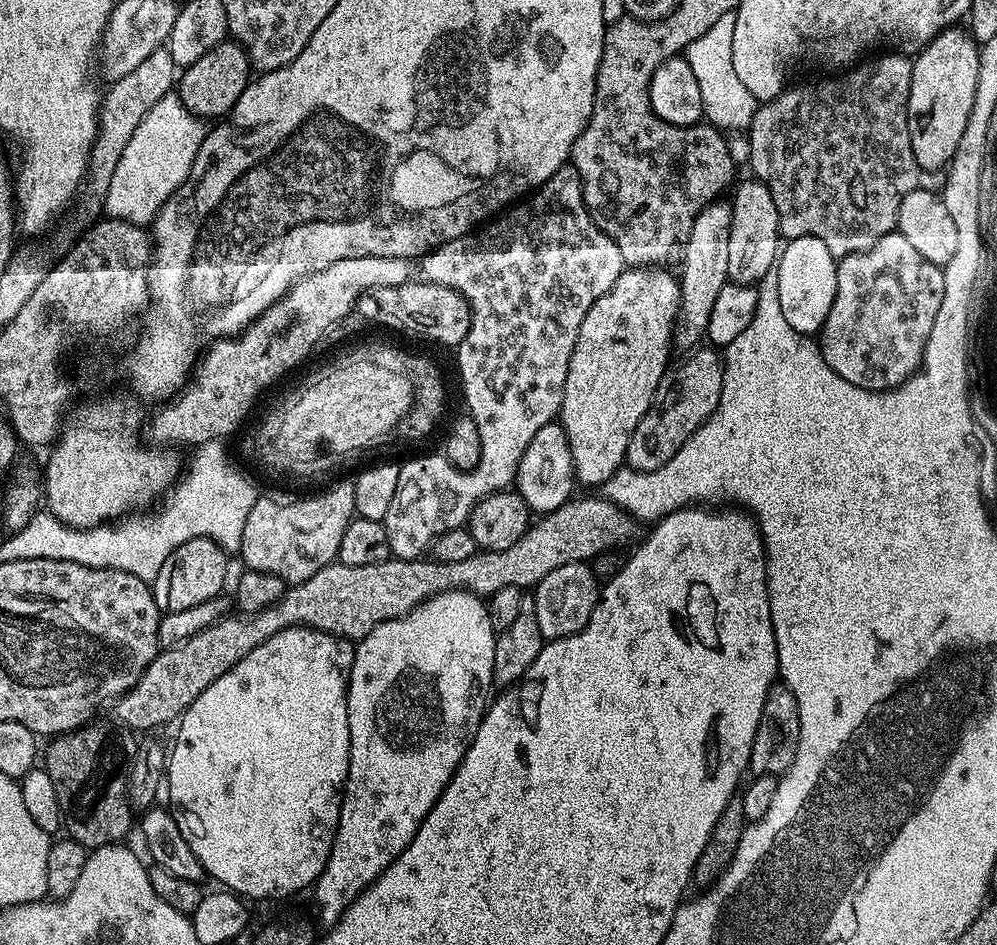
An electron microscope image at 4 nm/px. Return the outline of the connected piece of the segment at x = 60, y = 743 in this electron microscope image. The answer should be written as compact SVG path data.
M92 722L87 725L83 730L77 730L75 732L70 732L67 734L61 734L51 741L52 744L48 748L48 753L43 753L42 756L42 768L43 771L50 774L50 782L54 782L54 794L58 794L58 806L60 807L60 814L62 817L63 827L68 828L67 835L71 839L76 840L79 844L83 844L85 848L91 850L93 848L101 848L107 844L119 844L125 838L124 835L128 831L133 831L134 828L134 816L132 820L132 815L134 815L134 809L132 804L128 801L128 776L132 773L132 760L136 757L136 746L138 743L137 737L131 731L125 730L123 727L117 726L115 723L112 724L96 724L97 722Z

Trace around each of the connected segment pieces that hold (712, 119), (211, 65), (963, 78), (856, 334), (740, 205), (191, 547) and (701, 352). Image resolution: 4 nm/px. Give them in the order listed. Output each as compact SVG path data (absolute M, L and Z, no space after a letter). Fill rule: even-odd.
M736 13L722 14L702 38L690 42L686 49L686 59L690 70L694 70L694 78L698 78L698 90L702 90L702 106L704 107L703 119L707 123L721 129L728 128L747 129L752 123L758 102L742 86L738 74L734 74L734 62L732 61L732 43L734 42L734 22Z
M226 38L218 46L214 46L214 50L206 50L206 54L198 58L198 62L194 62L179 73L178 95L195 116L224 118L231 112L238 98L242 98L242 90L246 90L253 72L244 47L235 40Z
M960 26L947 28L940 32L924 48L921 48L912 60L912 81L910 82L910 98L908 99L908 125L910 126L910 142L914 150L914 158L920 169L938 171L947 169L958 150L958 142L962 142L962 133L966 130L966 122L970 122L970 110L974 108L974 94L978 90L978 62L981 45L976 43L971 32Z
M899 231L886 234L870 246L870 250L839 257L836 265L838 286L834 306L826 314L826 322L818 333L820 355L846 382L869 388L872 392L886 392L906 383L924 360L924 347L928 345L930 330L938 306L942 306L944 269L922 257Z
M747 178L735 185L730 196L732 217L730 218L730 270L728 279L733 284L759 285L766 273L773 271L782 247L780 215L774 198L762 181Z
M194 538L178 546L178 550L174 550L166 562L162 562L156 579L150 584L161 613L187 610L189 606L198 606L198 602L221 595L228 580L228 560L229 553L210 538Z
M700 346L685 356L688 357L681 362L680 369L662 381L652 409L644 415L642 422L638 422L630 438L626 464L636 472L653 472L666 466L666 462L678 454L690 434L694 434L694 430L712 417L712 411L722 398L724 362L721 353L715 347Z

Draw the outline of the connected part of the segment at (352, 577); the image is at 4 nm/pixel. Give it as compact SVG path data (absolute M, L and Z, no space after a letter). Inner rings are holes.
M596 496L586 500L573 498L558 506L558 510L543 513L530 523L514 546L488 552L477 550L463 562L389 558L386 562L374 562L374 566L346 566L339 562L327 564L318 570L318 574L306 578L306 582L291 585L278 602L257 612L223 616L214 622L214 626L206 626L206 630L194 634L194 638L186 638L178 646L157 652L154 662L146 666L142 678L138 678L127 694L115 701L115 719L128 730L160 728L171 720L172 723L179 721L206 686L242 662L254 646L287 628L313 628L340 636L343 640L358 642L370 634L374 626L405 616L432 596L463 590L487 598L506 586L532 590L538 582L542 582L542 578L546 578L546 574L550 574L550 570L558 570L558 566L592 562L595 556L611 548L620 548L632 539L635 541L637 521L617 504Z

